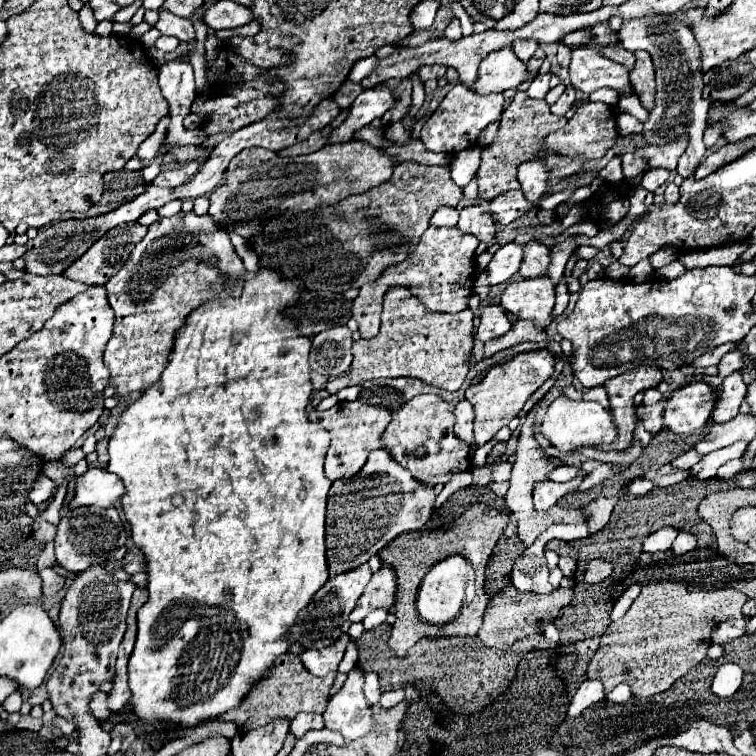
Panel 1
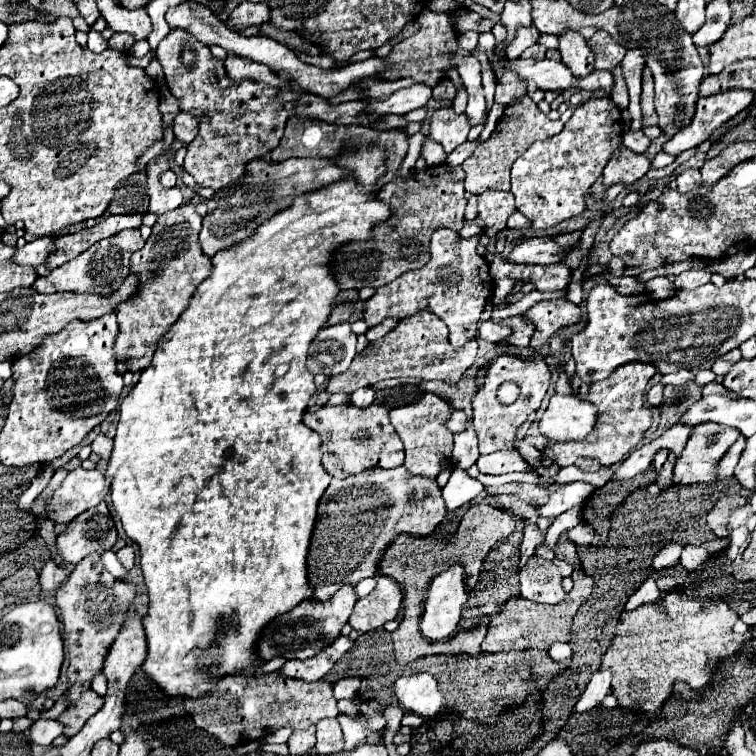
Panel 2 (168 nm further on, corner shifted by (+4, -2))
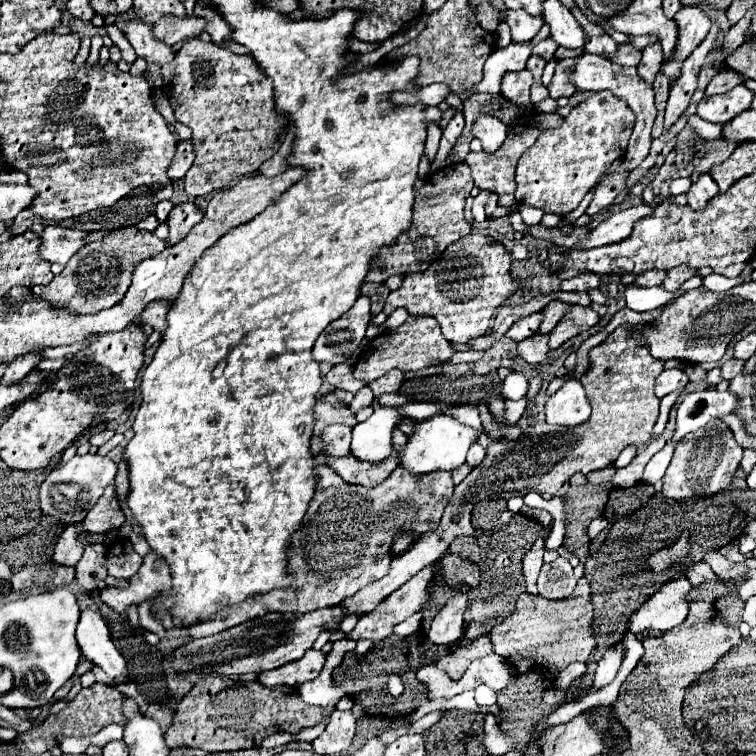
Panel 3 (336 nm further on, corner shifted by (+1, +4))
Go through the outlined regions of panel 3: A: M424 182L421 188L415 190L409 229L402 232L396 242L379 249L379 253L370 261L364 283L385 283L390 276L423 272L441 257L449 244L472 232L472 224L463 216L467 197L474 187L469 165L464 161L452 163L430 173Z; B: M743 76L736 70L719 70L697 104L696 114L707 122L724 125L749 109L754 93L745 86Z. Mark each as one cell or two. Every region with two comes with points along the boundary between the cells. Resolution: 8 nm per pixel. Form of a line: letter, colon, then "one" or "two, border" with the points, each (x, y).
A: one
B: two, border (743, 83), (735, 85), (722, 93), (705, 95)

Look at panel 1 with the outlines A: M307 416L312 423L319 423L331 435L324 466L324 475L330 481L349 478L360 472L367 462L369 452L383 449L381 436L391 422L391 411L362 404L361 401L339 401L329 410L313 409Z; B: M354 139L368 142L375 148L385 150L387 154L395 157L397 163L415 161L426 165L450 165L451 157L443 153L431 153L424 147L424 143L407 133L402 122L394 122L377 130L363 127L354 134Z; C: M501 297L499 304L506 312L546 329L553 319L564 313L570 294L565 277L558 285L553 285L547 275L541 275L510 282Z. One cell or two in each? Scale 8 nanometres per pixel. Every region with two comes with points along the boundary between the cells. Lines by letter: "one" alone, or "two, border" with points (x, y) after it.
A: one
B: one
C: two, border (555, 285), (554, 304), (550, 312), (552, 319)

